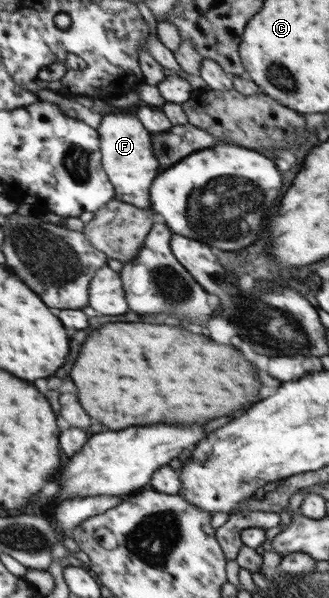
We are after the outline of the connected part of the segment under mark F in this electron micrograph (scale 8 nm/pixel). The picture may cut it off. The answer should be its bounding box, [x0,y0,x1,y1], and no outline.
[98,114,160,209]

